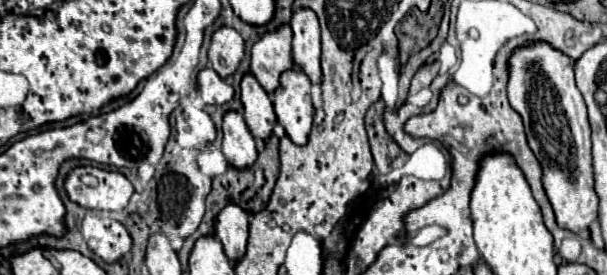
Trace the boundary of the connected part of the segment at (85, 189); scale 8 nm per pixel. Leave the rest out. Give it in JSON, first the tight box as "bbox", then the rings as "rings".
{"bbox":[64,165,134,211],"rings":[[[90,165],[70,169],[64,179],[64,189],[70,201],[76,201],[82,207],[106,211],[126,207],[130,195],[134,193],[132,183],[122,173]]]}

